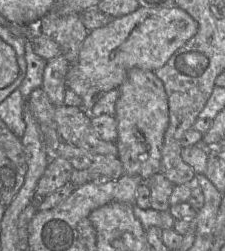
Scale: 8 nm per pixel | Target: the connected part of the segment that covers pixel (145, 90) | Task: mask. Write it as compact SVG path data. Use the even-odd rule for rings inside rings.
M132 68L118 90L120 96L115 106L117 157L123 165L124 175L140 176L143 182L147 182L154 174L160 172L161 148L169 124L165 87L154 71Z

